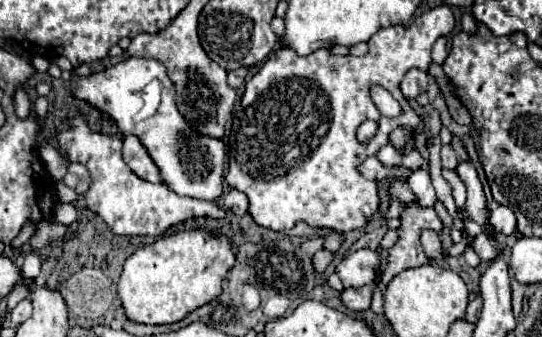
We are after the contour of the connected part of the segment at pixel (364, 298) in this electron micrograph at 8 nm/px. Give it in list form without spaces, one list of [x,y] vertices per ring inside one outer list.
[[[380,270],[380,272],[376,274],[374,282],[366,284],[366,286],[362,286],[362,288],[346,288],[346,290],[340,294],[342,304],[344,304],[348,310],[352,310],[352,312],[364,312],[364,310],[368,310],[368,308],[370,308],[370,302],[372,302],[372,292],[374,292],[376,284],[380,282],[382,272],[384,272],[384,270]]]

